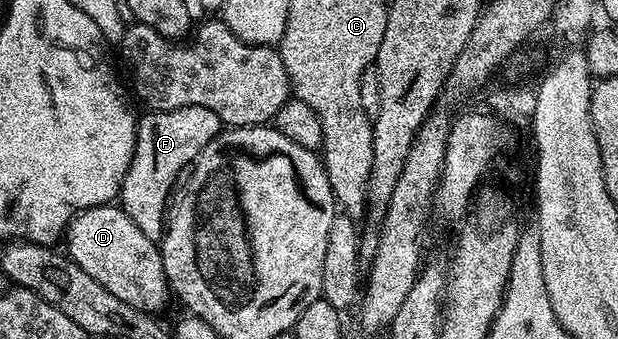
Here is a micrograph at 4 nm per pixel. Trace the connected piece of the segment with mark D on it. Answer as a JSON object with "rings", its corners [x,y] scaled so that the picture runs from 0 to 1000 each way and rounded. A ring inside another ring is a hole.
{"rings":[[[189,599],[149,608],[128,625],[105,678],[104,740],[129,796],[155,820],[175,867],[188,867],[194,891],[207,891],[207,903],[220,903],[220,914],[256,926],[278,885],[275,835],[269,829],[262,782],[261,729],[239,702],[239,690],[231,690]]]}

